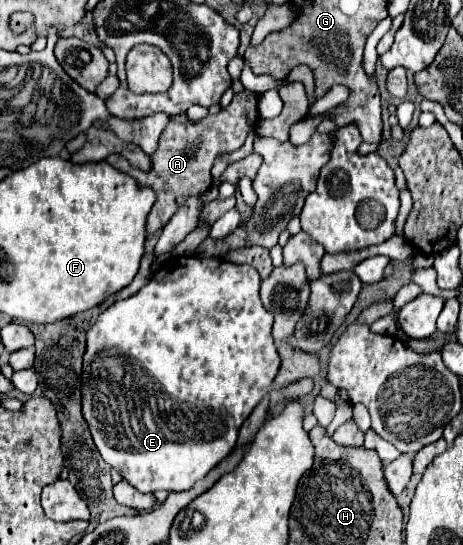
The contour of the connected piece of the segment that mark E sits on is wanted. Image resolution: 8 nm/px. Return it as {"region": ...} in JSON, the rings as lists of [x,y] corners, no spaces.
{"region":[[[183,256],[173,258],[169,264],[161,266],[153,278],[131,298],[111,304],[99,314],[95,324],[87,330],[87,348],[83,356],[83,374],[81,374],[81,410],[87,426],[91,430],[93,442],[101,458],[115,468],[123,480],[127,480],[139,492],[179,492],[189,490],[197,480],[201,480],[211,468],[215,468],[223,458],[227,458],[237,442],[237,432],[261,398],[269,392],[269,386],[279,370],[281,358],[273,344],[271,326],[273,316],[263,308],[259,300],[259,272],[249,264],[233,264],[225,258],[197,258]]]}

